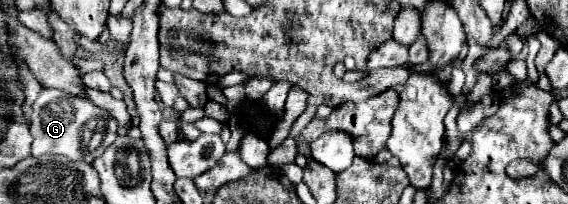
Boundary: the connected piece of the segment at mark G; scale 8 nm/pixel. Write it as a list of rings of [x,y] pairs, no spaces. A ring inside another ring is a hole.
[[[46,88],[38,94],[36,102],[32,104],[30,120],[32,120],[30,134],[34,136],[32,156],[64,154],[70,160],[84,160],[88,164],[116,140],[116,130],[118,130],[116,120],[106,110],[94,106],[88,98],[70,96],[64,94],[62,90],[52,90],[52,88]],[[88,126],[94,126],[92,138],[84,136]]]

